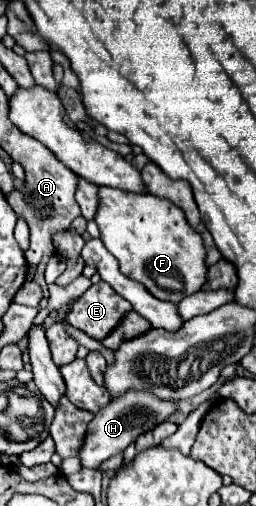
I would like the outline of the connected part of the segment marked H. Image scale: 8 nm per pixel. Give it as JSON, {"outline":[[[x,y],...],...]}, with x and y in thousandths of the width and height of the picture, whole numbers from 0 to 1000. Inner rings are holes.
{"outline":[[[492,775],[469,787],[438,787],[438,794],[359,826],[359,834],[344,838],[336,862],[320,870],[320,881],[297,893],[297,901],[320,913],[320,925],[383,925],[430,901],[492,889],[492,881],[523,874],[531,862],[602,846],[602,838],[656,830],[656,822],[680,810],[688,802],[672,791],[617,791],[609,783],[586,783],[570,775]]]}

